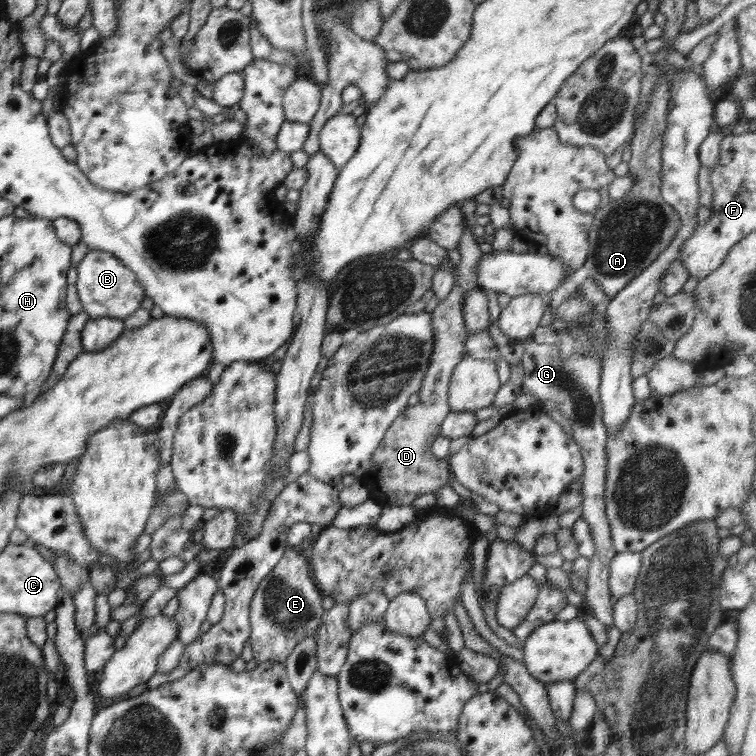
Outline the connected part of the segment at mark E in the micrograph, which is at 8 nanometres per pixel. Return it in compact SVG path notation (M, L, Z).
M289 548L282 559L272 568L270 574L260 582L250 602L249 641L256 663L264 661L286 662L294 647L306 637L316 637L318 623L322 621L324 595L313 581L309 556Z

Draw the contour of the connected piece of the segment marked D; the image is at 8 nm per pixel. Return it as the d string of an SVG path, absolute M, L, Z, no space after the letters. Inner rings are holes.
M475 197L462 201L460 210L464 212L465 228L462 239L458 241L458 279L455 285L446 295L444 301L440 301L430 314L430 322L434 327L434 350L430 356L428 370L424 374L422 386L418 392L419 402L414 407L408 407L396 421L388 428L383 443L372 456L372 467L369 473L360 478L362 486L368 490L369 499L386 506L408 507L421 495L437 493L439 489L449 484L451 470L448 459L438 460L431 452L434 440L439 436L440 426L444 418L450 414L448 404L449 382L456 365L465 357L464 342L469 332L464 326L464 300L470 290L479 288L476 266L483 256L480 251L479 240L473 235L476 226L476 208L479 204Z

